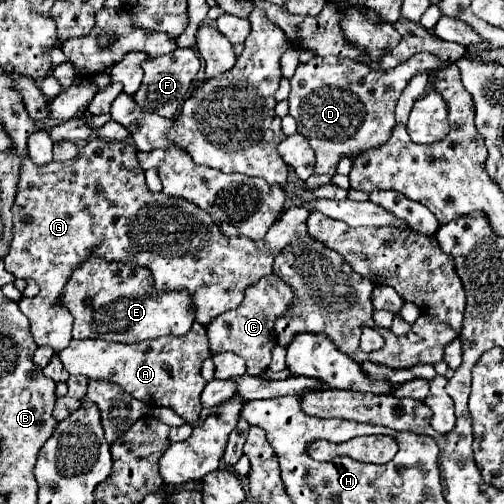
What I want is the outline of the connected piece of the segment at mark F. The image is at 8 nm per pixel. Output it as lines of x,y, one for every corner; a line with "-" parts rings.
178,47
176,51
168,53
168,55
160,55
154,59
146,59
142,63
144,69
144,81
138,89
138,93
134,93
134,101
150,113
158,113
162,117
178,117
182,103
188,99
190,95
190,85
196,77
196,73
200,71
200,59
198,53
190,47

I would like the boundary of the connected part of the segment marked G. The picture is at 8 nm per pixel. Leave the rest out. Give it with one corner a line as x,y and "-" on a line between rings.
94,139
80,147
78,157
70,163
48,163
46,167
34,167
30,159
22,163
18,193
12,207
14,213
14,239
10,253
4,257
6,271
22,279
34,279
40,287
36,297
22,297
18,301
20,311
30,319
30,331
36,345
48,345
56,353
68,347
72,339
72,315
62,303
62,291
70,281
74,269
86,259
100,257
108,263
124,263
150,269
156,291
188,291
194,303
194,319
200,325
208,325
220,313
236,309
246,287
258,283
264,275
272,273
276,255
284,251
298,235
306,235
306,221
310,211
306,207
290,207
270,227
264,239
252,241
246,237
224,237
218,225
206,211
184,201
166,197
162,193
150,193
144,183
144,171
138,167
136,149
126,141
102,141

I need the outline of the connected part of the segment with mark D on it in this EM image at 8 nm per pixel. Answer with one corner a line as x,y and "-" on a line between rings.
418,53
406,63
394,69
386,69
386,71
374,71
374,69
368,69
368,65
364,63
356,63
350,59
338,59
338,57
314,57
308,63
300,63
294,77
290,79
292,89
290,89
288,103
290,103
290,115
298,123
298,133
302,133
308,139
310,147
316,153
316,173
318,175
326,173
332,177
342,157
356,157
364,153
366,149
386,143
392,127
396,125
394,107
406,83
410,81
410,77
416,75
418,71
432,71
440,67
442,67
440,59
430,53

